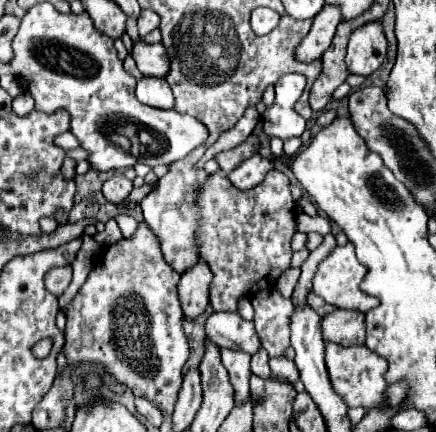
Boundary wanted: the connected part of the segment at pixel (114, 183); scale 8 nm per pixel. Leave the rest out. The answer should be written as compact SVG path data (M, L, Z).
M116 174L112 178L108 178L102 186L102 192L104 192L104 198L112 204L120 204L132 190L132 182L128 178L124 178L122 174Z

